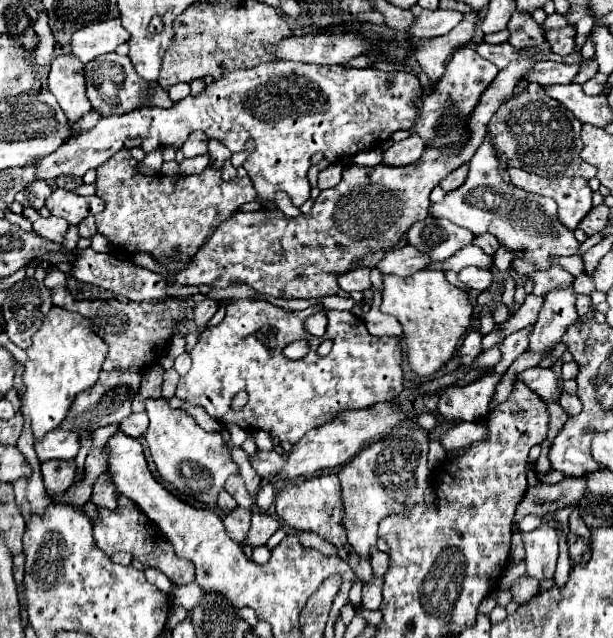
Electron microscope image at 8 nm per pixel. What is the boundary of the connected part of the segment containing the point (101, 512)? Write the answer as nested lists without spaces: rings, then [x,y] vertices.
[[[120,495],[118,507],[114,511],[98,507],[98,505],[96,505],[96,511],[98,511],[98,517],[92,519],[94,541],[98,549],[102,549],[108,557],[116,551],[130,551],[142,565],[152,565],[160,569],[174,585],[186,585],[194,581],[194,563],[190,563],[188,559],[178,559],[174,555],[170,541],[162,535],[162,531],[156,525],[152,525],[152,521],[142,513],[142,509],[134,505],[128,497]]]

